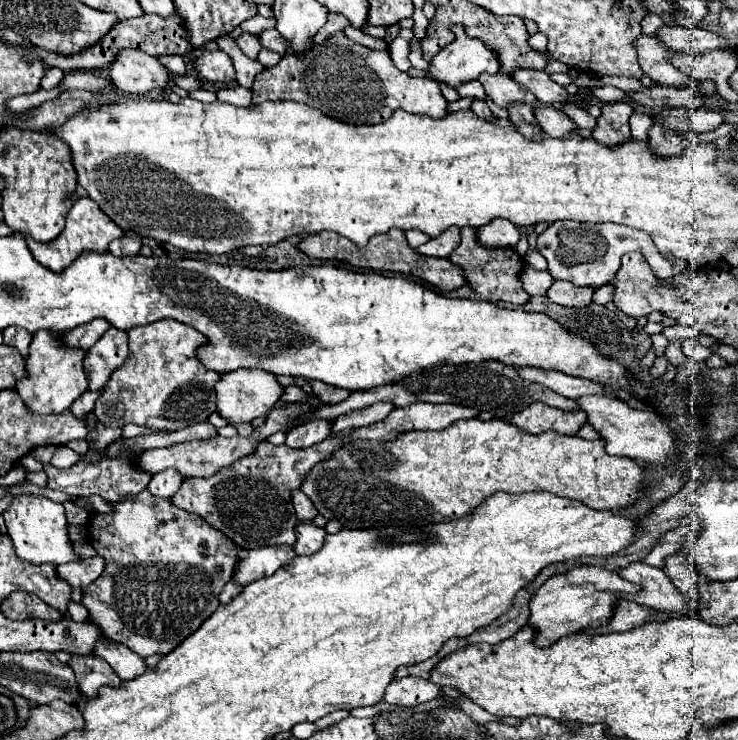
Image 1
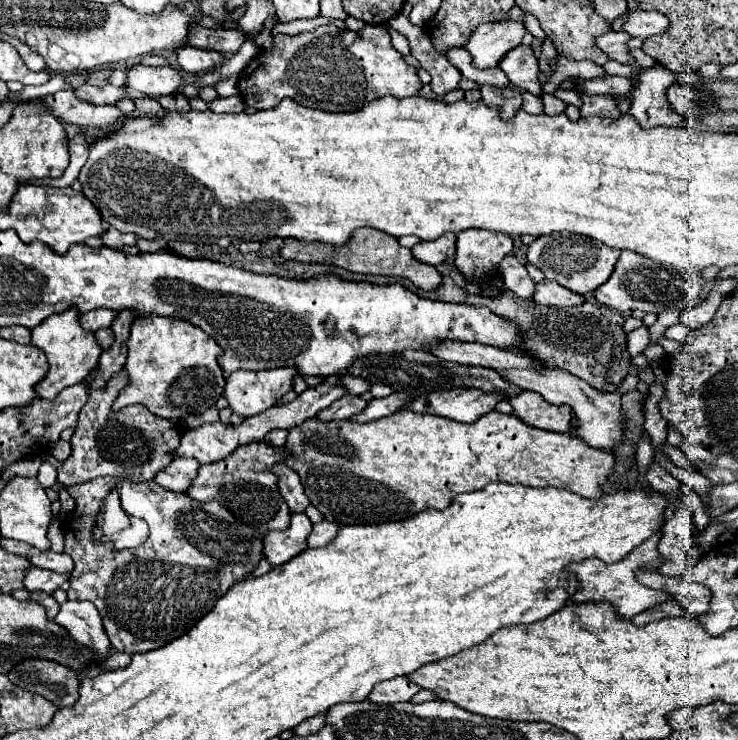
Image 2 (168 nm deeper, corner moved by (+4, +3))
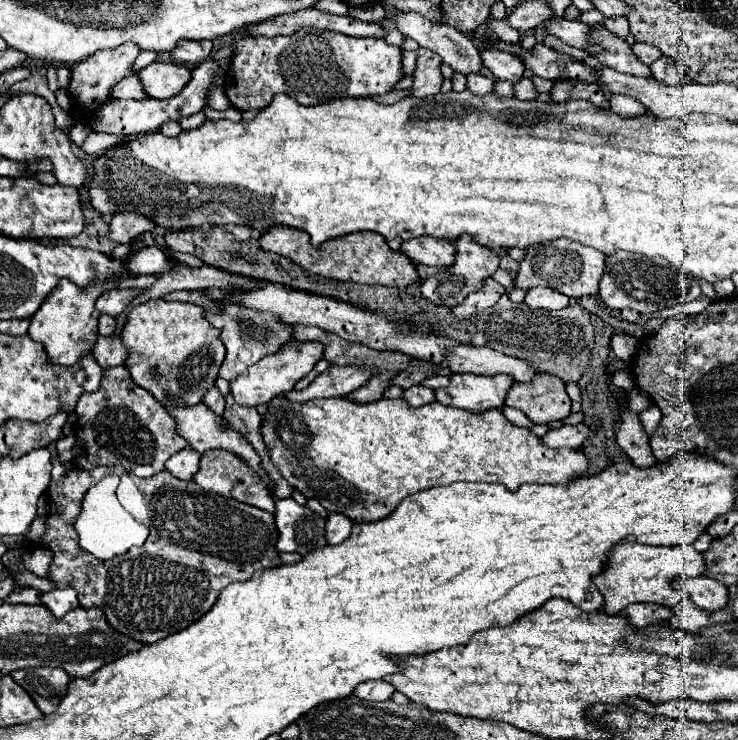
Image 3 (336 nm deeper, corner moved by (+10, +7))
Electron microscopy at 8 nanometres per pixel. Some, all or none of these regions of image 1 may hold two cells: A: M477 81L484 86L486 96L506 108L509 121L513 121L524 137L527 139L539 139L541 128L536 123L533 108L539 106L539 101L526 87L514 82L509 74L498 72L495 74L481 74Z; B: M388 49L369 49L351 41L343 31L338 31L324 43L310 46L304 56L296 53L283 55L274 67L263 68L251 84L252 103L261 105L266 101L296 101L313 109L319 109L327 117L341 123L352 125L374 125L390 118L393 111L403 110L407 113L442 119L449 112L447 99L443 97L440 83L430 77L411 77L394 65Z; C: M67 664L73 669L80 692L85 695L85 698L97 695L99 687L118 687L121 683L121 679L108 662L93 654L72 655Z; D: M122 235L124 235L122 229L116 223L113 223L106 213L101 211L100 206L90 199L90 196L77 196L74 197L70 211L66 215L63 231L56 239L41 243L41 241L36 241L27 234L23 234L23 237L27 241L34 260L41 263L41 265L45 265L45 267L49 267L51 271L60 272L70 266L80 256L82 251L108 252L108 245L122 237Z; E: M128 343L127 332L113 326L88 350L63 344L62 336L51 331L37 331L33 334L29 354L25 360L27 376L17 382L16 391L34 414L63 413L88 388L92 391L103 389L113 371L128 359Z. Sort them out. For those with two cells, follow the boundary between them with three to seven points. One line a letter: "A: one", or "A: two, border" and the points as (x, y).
A: two, border (533, 107), (526, 102), (516, 101), (506, 108)
B: one
C: one
D: one
E: two, border (87, 350), (83, 358), (83, 367), (88, 377), (89, 387)

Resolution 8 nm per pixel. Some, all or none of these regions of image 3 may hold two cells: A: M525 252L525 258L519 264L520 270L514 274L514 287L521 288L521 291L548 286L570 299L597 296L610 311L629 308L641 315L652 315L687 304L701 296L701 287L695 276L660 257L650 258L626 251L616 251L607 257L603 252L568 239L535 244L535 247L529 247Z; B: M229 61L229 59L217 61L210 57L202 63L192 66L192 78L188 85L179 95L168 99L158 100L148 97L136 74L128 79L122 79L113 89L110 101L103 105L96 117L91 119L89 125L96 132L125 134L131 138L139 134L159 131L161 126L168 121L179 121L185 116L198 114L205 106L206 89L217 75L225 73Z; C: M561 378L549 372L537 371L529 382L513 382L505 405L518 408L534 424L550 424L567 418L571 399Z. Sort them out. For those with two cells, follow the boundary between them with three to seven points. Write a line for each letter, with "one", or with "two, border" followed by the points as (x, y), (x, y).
A: two, border (606, 256), (604, 259), (604, 273), (598, 285), (597, 295)
B: two, border (149, 97), (139, 100), (131, 98), (111, 99)
C: one

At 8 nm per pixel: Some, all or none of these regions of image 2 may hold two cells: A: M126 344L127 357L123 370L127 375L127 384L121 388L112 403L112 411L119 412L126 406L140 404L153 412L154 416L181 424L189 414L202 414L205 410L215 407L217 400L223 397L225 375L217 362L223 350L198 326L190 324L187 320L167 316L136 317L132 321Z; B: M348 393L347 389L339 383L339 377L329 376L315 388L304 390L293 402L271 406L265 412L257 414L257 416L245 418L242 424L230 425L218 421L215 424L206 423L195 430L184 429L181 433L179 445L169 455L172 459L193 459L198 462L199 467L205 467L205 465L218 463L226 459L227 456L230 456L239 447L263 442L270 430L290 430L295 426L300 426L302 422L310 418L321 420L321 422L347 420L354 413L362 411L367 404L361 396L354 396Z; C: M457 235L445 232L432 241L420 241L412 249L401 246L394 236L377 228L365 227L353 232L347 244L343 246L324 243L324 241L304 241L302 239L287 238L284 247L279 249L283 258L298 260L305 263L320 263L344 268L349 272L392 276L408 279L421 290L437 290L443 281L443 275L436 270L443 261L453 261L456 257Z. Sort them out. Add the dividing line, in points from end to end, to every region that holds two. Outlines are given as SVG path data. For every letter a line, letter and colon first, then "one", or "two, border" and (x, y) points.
A: one
B: two, border (347, 394), (345, 393), (328, 407), (322, 409), (315, 417)
C: two, border (411, 249), (410, 252), (416, 258), (435, 266)

